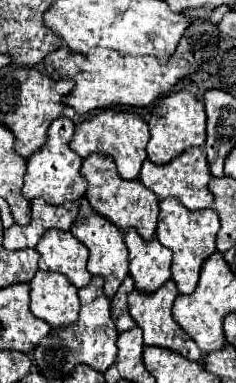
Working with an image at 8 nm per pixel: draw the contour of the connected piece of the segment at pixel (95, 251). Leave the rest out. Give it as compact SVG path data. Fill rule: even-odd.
M83 198L81 200L81 208L79 208L79 216L71 228L71 234L75 238L79 238L87 248L89 248L89 262L87 262L87 270L91 274L99 274L105 284L103 284L103 292L107 298L113 298L117 288L121 286L121 282L129 276L129 262L127 262L127 248L123 242L123 232L119 232L119 228L115 228L113 222L109 222L103 216L97 216L97 212L93 212L89 208L89 202Z

